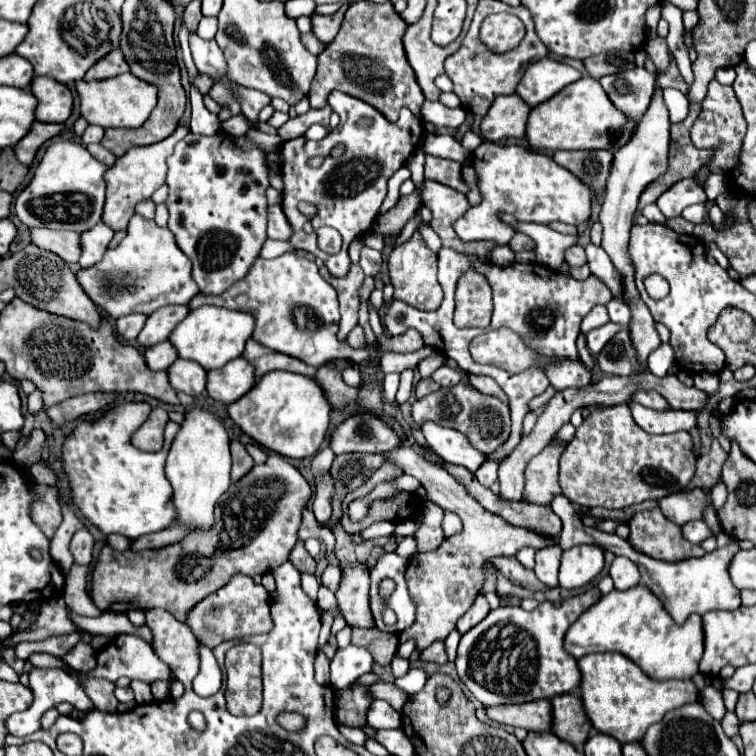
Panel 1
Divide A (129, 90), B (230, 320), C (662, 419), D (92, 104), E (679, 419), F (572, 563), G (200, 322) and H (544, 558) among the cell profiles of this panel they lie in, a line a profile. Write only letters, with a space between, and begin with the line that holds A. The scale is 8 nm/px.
A D
B G
C E
F
H

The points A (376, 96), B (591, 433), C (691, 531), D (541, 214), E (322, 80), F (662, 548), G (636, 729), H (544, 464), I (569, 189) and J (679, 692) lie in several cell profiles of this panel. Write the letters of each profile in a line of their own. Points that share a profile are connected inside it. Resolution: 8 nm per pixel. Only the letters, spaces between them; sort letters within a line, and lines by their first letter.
A E
B
C
D I
F
G J
H

